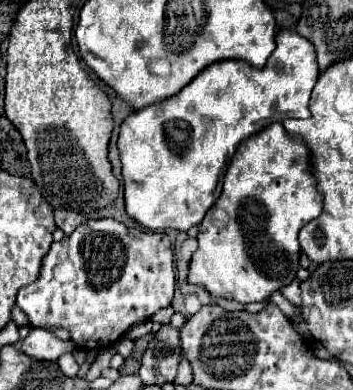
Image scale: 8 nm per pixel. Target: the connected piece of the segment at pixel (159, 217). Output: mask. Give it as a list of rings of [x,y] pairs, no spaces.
[[[289,29],[279,31],[275,35],[275,43],[277,49],[271,53],[265,67],[257,69],[249,63],[235,59],[217,61],[203,69],[195,77],[195,81],[189,81],[189,85],[185,85],[181,93],[175,93],[165,101],[157,101],[149,107],[143,107],[131,113],[121,123],[117,147],[123,165],[121,177],[125,187],[125,211],[133,221],[151,231],[187,231],[189,227],[199,225],[205,213],[219,199],[221,173],[225,173],[233,149],[237,149],[237,145],[243,139],[259,133],[265,125],[273,121],[281,121],[285,117],[307,119],[311,115],[309,97],[319,77],[313,43]]]

